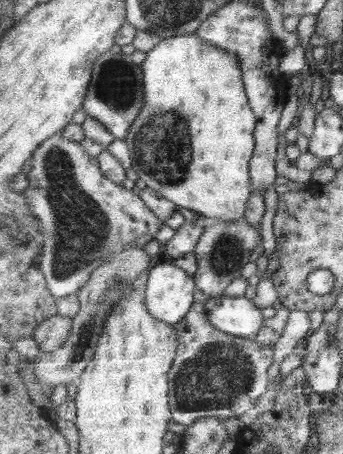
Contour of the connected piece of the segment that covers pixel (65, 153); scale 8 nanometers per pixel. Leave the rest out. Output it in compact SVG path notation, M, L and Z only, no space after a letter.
M64 130L37 147L20 187L27 196L32 214L40 224L44 246L40 256L40 267L48 282L50 293L57 301L79 293L89 283L91 274L114 254L123 252L141 236L151 236L154 239L163 228L163 224L166 224L166 220L158 217L139 194L107 177L98 157L91 156L79 141L69 140L64 135Z

